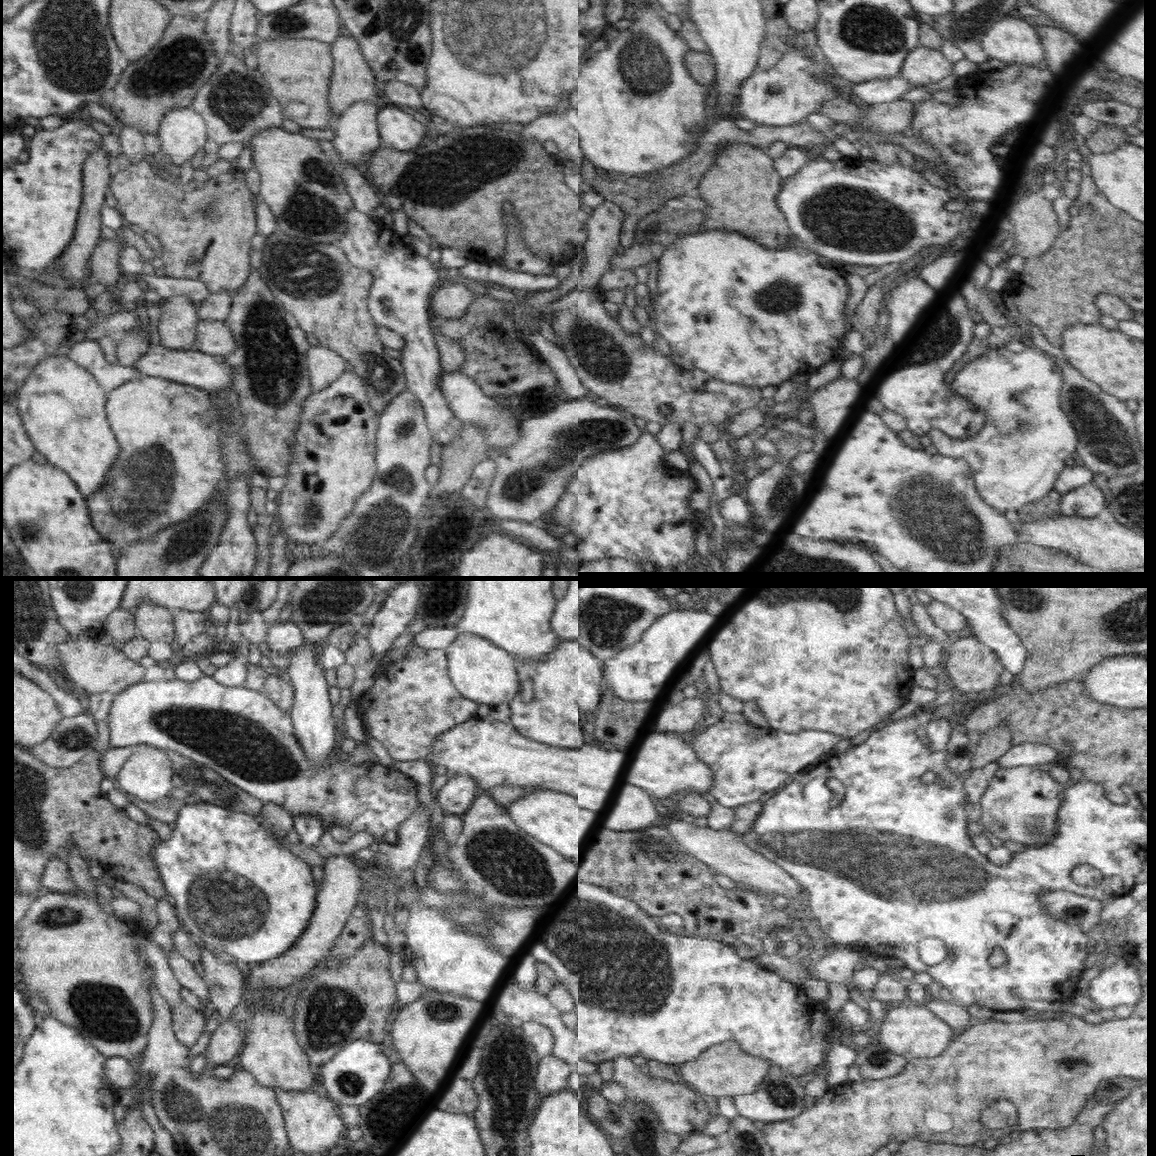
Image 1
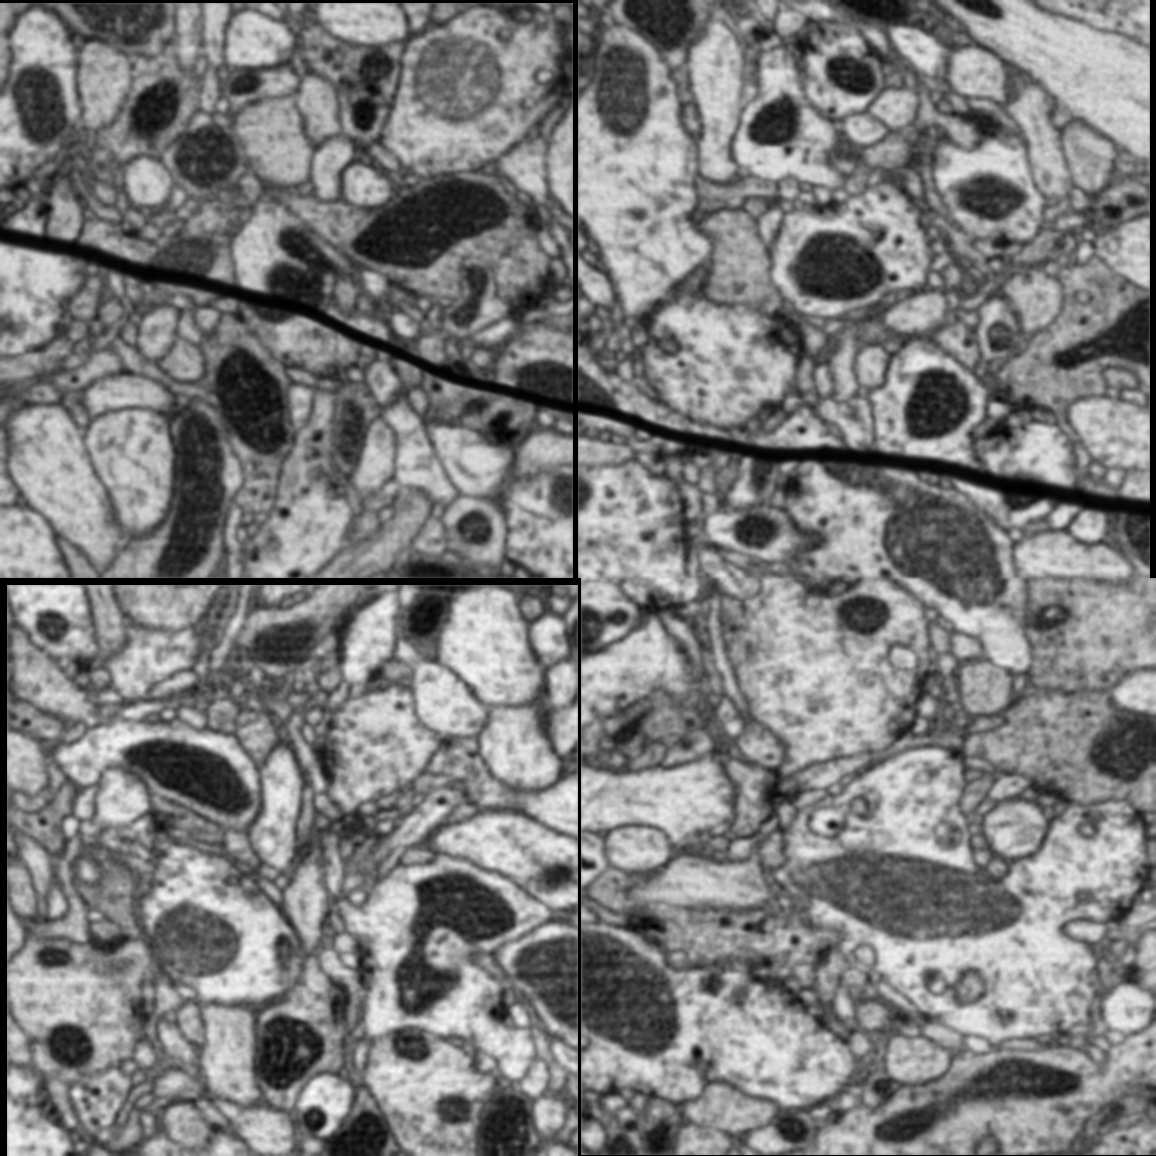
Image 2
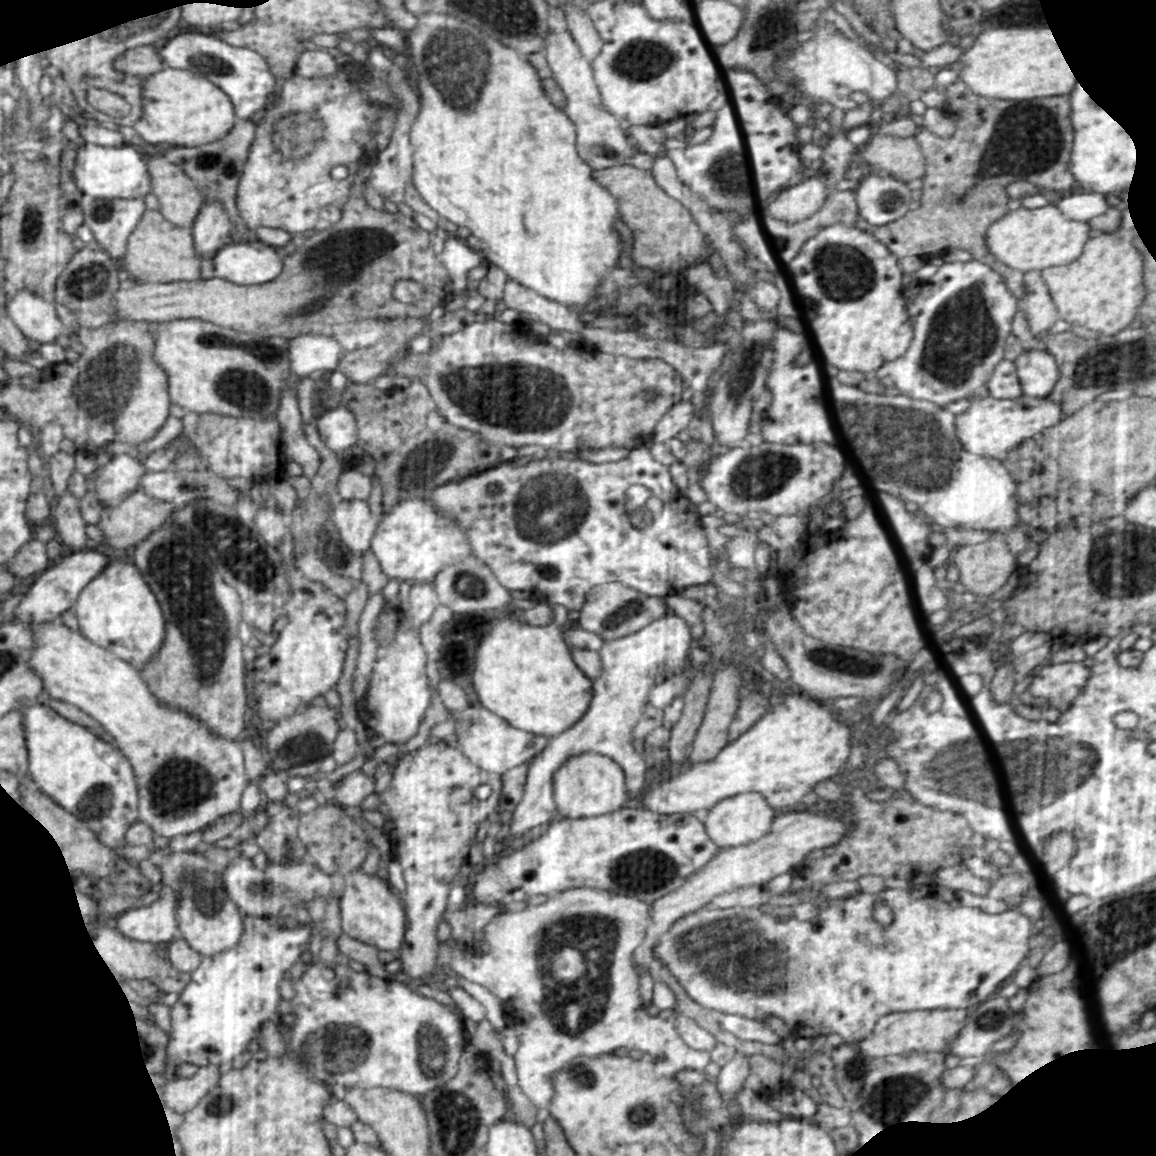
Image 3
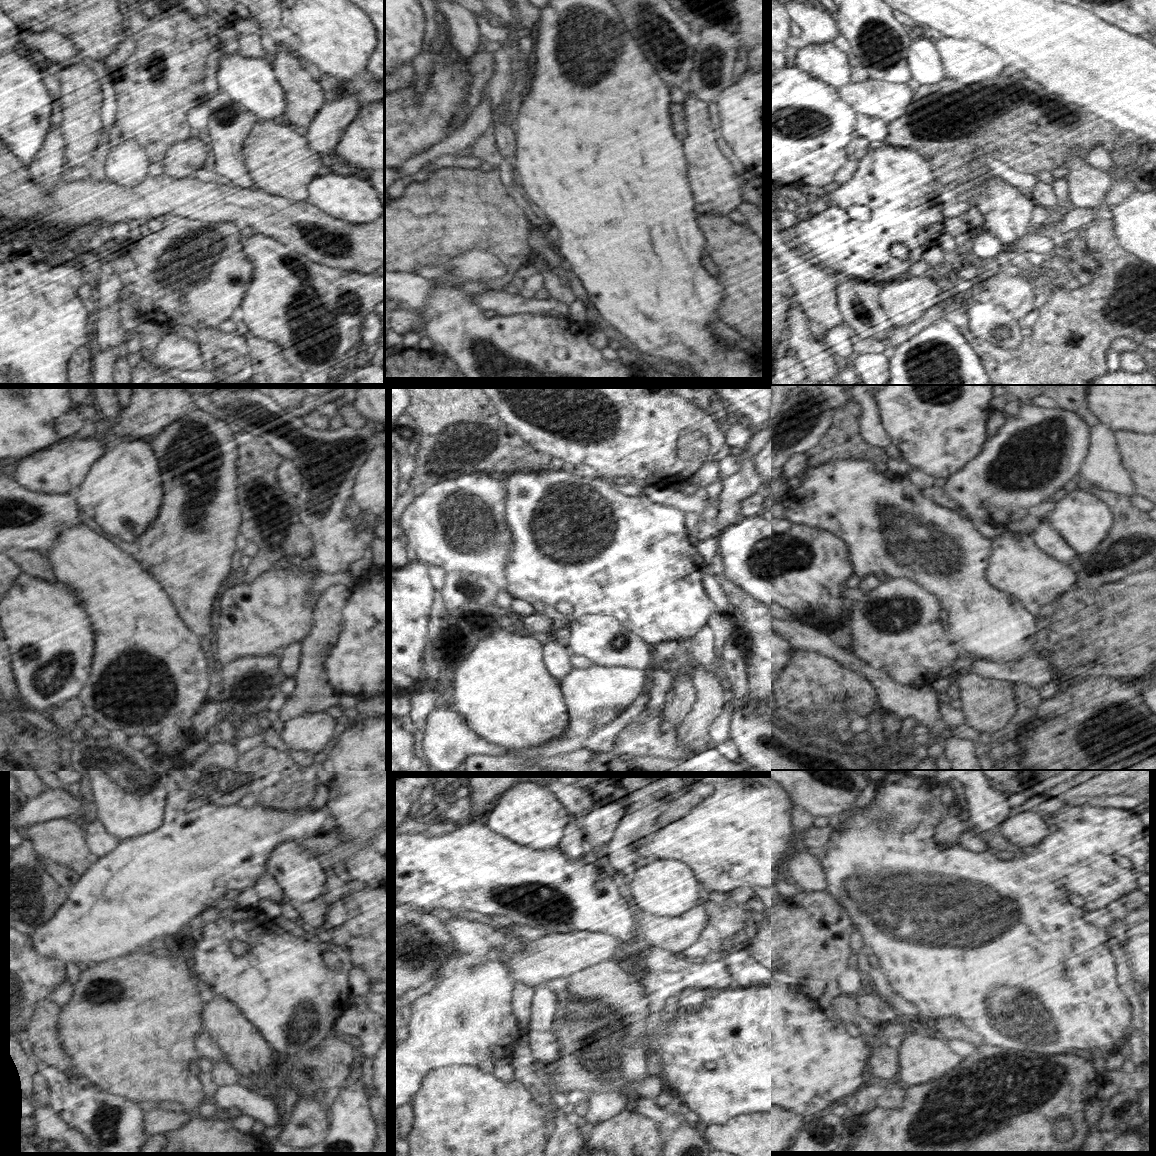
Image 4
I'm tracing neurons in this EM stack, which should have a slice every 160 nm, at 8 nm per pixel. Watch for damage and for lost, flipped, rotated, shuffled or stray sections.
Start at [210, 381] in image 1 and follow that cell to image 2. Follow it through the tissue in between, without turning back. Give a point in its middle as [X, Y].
[122, 391]

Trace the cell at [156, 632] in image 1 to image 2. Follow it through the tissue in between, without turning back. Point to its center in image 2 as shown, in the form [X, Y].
[110, 621]

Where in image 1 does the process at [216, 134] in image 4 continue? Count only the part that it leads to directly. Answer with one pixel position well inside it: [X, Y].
[316, 18]

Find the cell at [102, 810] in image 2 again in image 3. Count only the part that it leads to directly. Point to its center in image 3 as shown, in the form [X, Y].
[207, 918]

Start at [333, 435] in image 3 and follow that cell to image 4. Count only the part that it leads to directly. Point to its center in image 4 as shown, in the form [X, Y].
[378, 399]

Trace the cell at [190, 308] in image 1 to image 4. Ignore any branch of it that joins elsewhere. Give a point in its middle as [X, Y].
[173, 353]

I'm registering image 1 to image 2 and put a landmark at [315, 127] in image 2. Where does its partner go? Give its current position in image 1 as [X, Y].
[348, 72]

